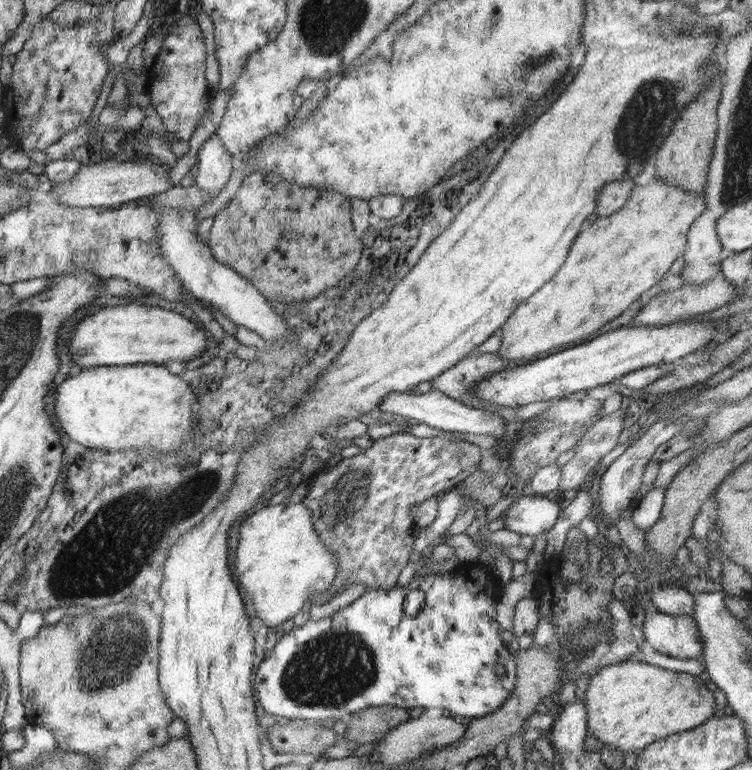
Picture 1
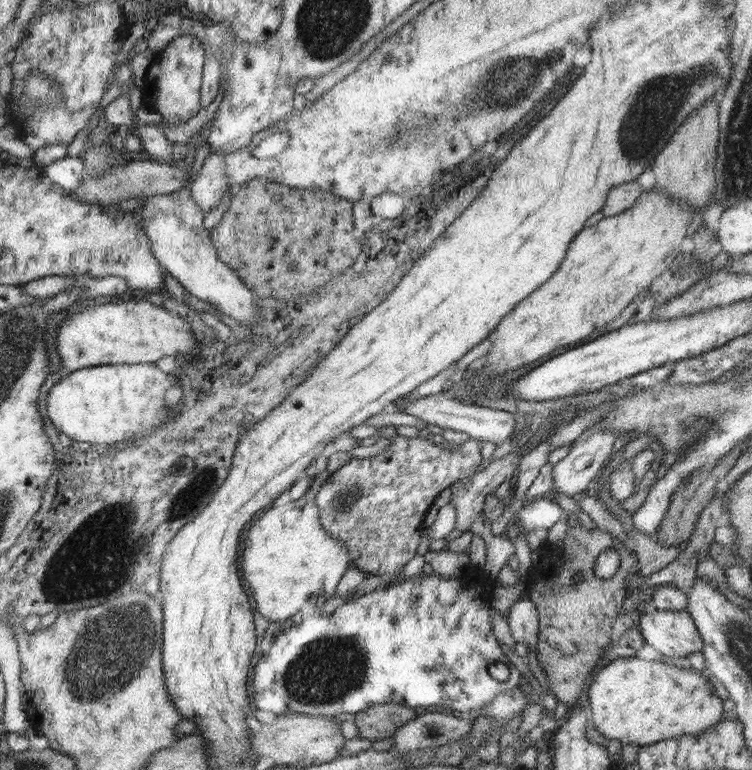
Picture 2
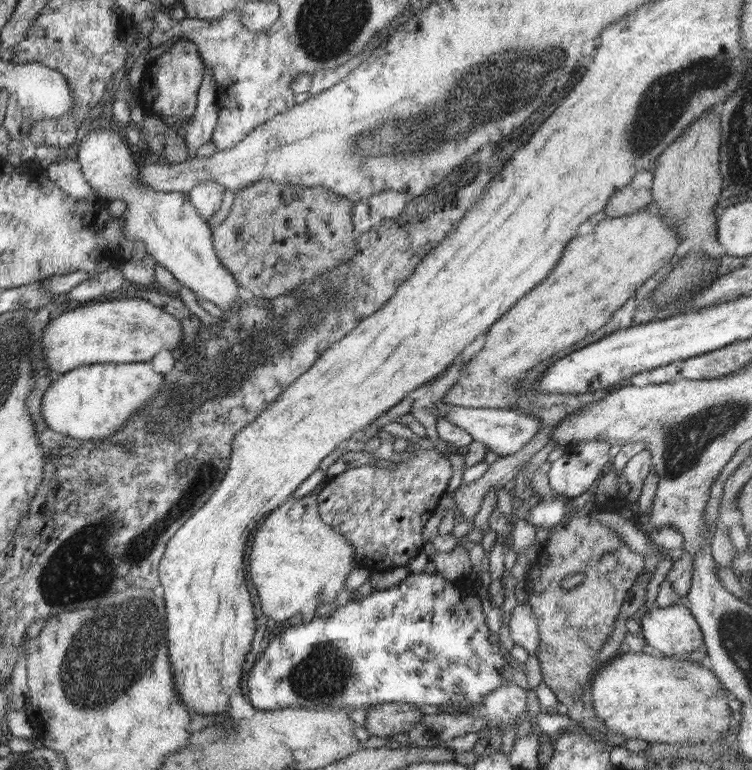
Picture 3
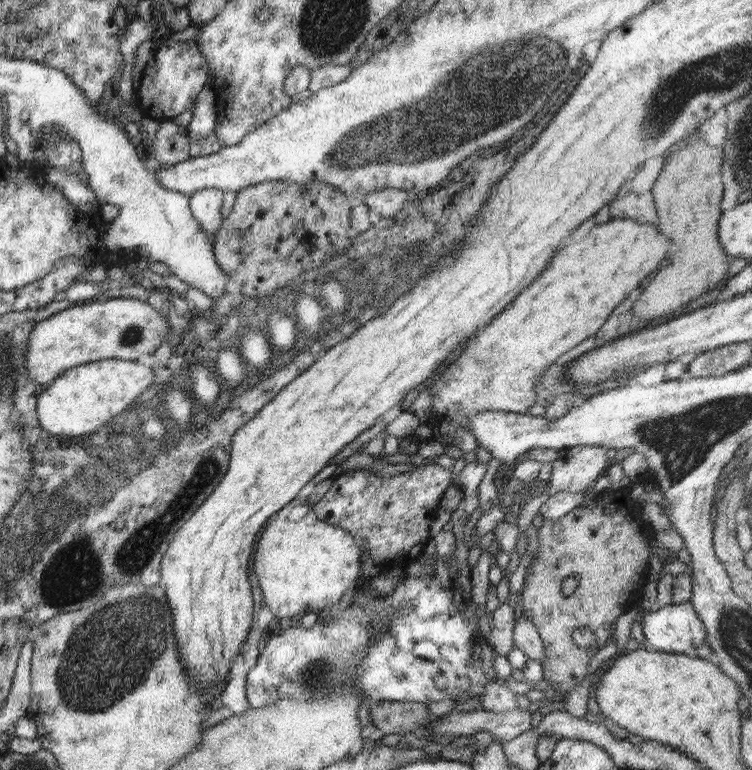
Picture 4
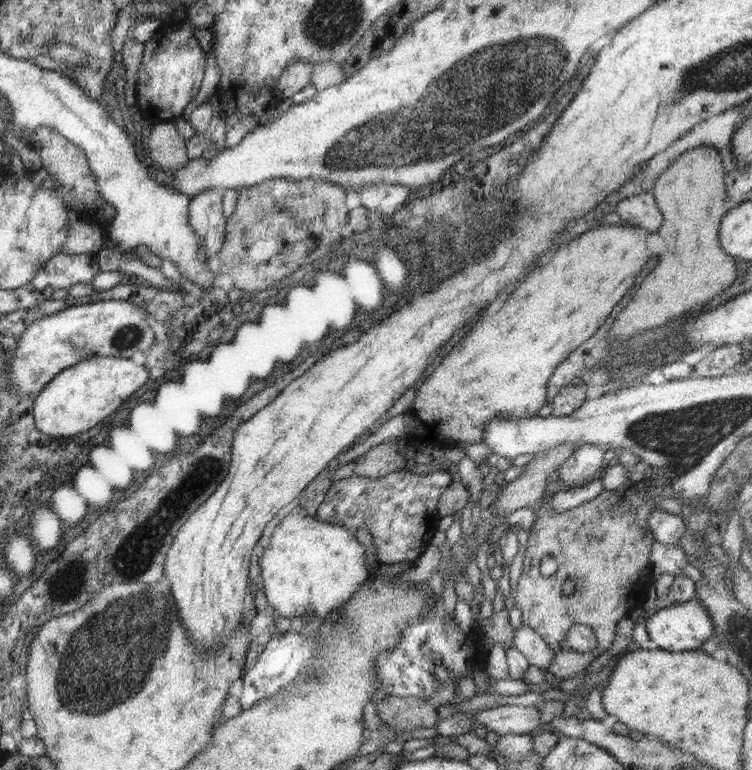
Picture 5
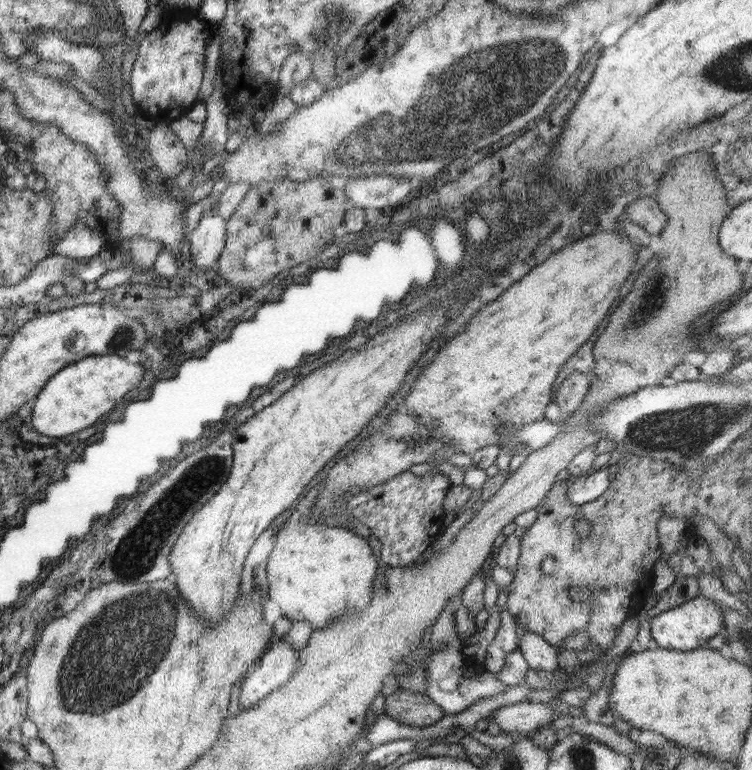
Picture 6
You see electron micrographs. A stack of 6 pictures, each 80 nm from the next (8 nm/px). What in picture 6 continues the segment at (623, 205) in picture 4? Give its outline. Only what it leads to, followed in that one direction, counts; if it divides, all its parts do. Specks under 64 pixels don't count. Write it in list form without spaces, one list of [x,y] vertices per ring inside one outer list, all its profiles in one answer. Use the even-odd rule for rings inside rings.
[[[640,198],[640,200],[634,200],[634,202],[626,208],[625,213],[630,222],[638,224],[638,226],[644,228],[650,235],[660,234],[667,223],[666,214],[660,210],[654,198]]]

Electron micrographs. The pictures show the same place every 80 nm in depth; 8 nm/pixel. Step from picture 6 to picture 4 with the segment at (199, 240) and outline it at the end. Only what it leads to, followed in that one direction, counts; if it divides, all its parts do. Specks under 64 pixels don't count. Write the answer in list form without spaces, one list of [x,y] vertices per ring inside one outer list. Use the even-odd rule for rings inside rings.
[[[204,188],[189,196],[194,216],[209,234],[212,244],[215,232],[222,226],[224,220],[221,213],[224,194],[223,191],[214,188]]]

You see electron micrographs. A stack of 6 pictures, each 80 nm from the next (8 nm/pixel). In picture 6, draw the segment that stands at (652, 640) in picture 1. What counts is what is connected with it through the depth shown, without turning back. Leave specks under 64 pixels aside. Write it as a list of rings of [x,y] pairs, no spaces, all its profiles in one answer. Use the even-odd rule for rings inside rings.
[[[700,595],[694,600],[688,600],[672,610],[666,610],[652,618],[652,639],[660,648],[674,651],[692,651],[706,646],[709,639],[724,631],[723,606]]]

